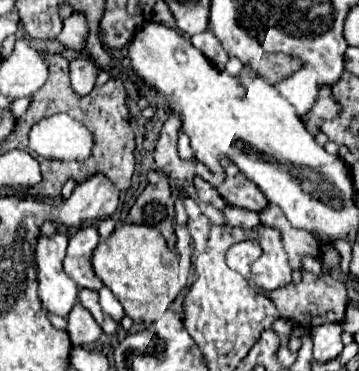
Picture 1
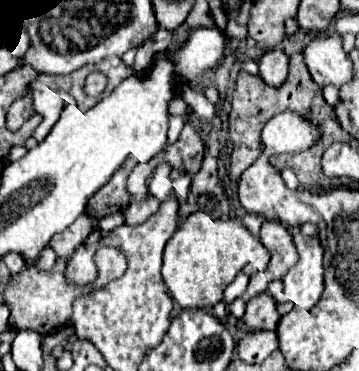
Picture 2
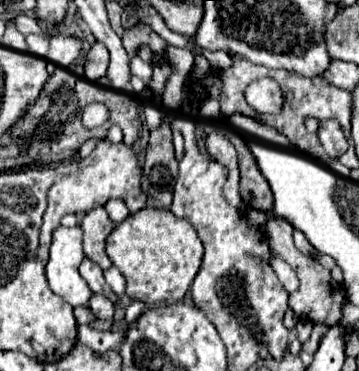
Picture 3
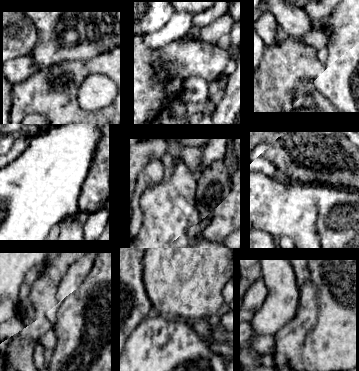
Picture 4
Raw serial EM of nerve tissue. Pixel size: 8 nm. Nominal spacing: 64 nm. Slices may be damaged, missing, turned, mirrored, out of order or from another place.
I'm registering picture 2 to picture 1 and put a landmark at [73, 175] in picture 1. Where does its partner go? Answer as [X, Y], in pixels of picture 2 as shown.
[287, 170]

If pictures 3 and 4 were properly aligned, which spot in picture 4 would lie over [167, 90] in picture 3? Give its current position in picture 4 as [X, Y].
[202, 73]

